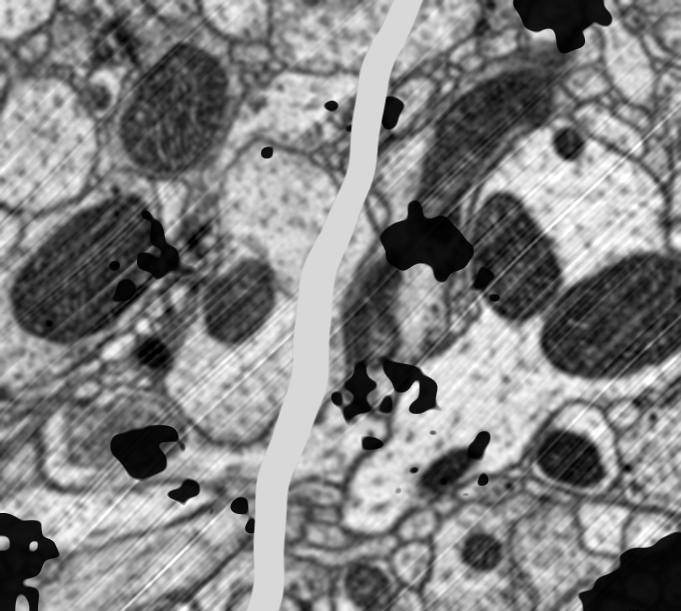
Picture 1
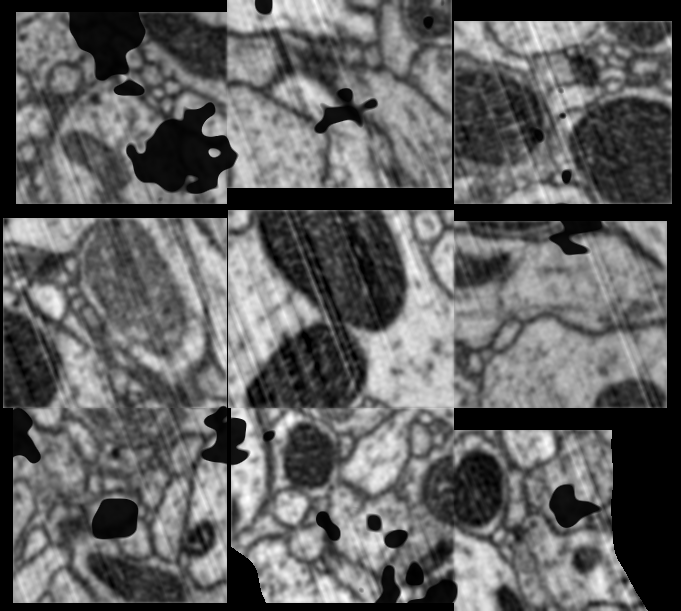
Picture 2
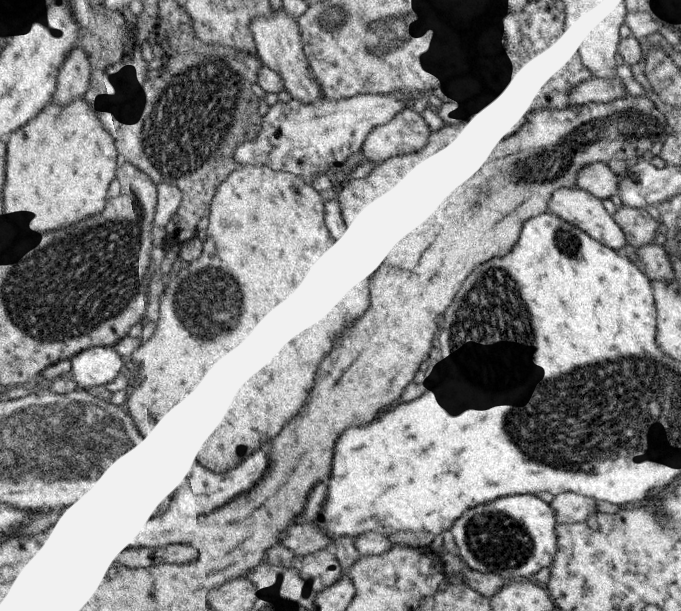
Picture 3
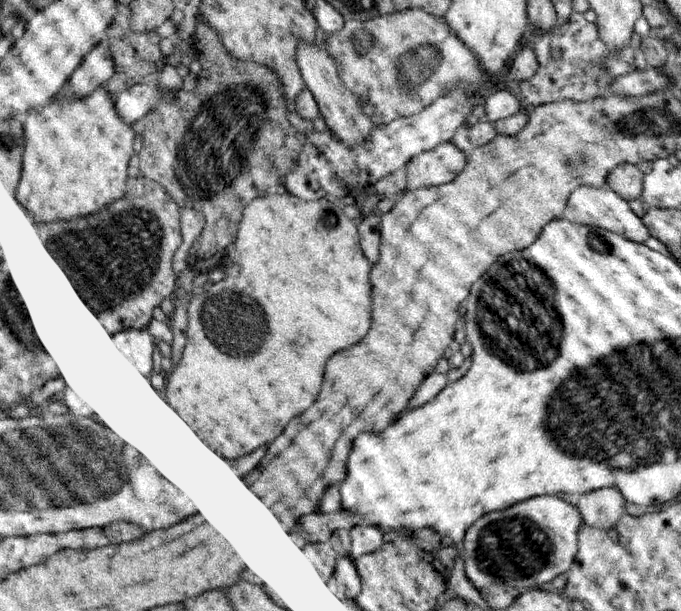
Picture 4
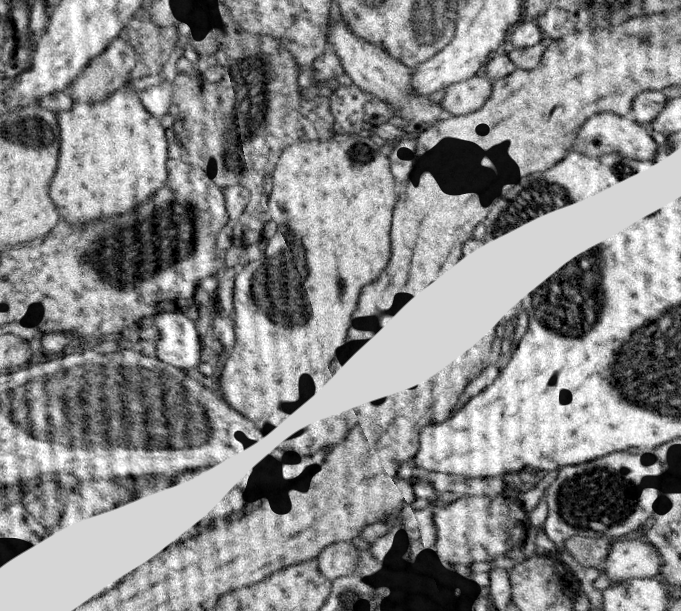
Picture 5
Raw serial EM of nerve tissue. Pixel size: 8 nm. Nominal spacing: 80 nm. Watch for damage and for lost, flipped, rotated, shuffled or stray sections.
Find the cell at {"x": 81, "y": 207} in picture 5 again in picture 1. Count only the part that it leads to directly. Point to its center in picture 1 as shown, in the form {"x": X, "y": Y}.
{"x": 42, "y": 153}

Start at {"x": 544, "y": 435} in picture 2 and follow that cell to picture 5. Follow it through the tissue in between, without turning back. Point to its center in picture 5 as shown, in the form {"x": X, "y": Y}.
{"x": 629, "y": 560}

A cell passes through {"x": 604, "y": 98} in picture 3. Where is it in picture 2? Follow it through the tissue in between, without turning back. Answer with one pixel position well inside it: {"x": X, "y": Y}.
{"x": 71, "y": 594}

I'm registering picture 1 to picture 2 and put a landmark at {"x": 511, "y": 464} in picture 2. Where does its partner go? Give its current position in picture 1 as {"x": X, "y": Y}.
{"x": 594, "y": 500}

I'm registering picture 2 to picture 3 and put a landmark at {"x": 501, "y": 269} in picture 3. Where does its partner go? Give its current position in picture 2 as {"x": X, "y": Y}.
{"x": 245, "y": 391}

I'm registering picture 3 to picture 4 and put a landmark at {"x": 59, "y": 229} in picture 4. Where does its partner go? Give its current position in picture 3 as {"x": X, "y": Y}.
{"x": 41, "y": 250}

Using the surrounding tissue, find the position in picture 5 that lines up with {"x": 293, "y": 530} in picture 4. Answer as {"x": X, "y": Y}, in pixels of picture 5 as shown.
{"x": 364, "y": 519}

